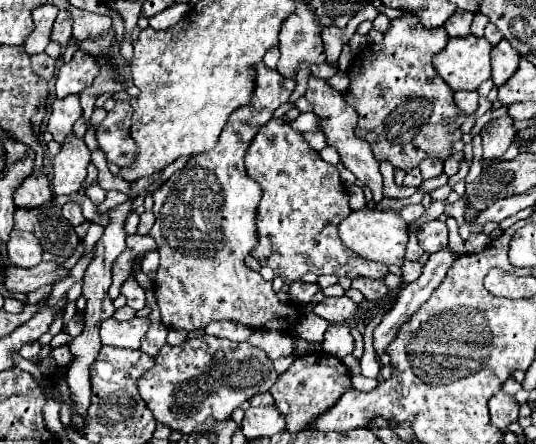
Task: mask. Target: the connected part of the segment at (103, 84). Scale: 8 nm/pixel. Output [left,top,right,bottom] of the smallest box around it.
[81,31,133,151]

